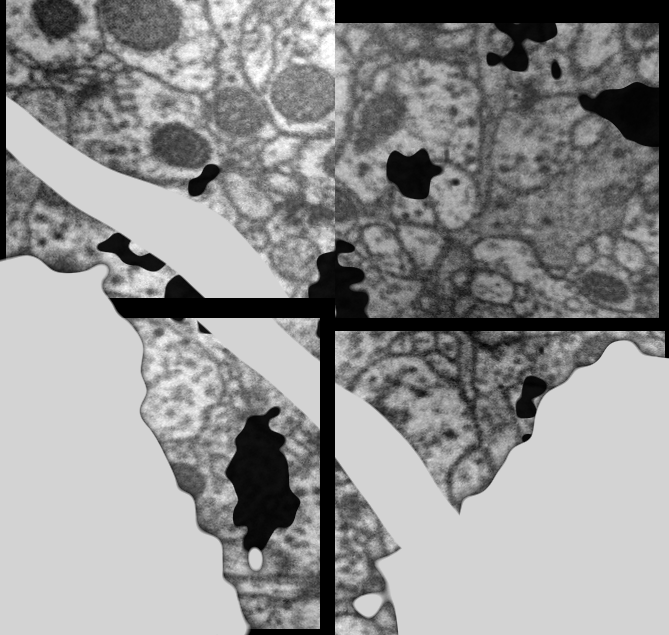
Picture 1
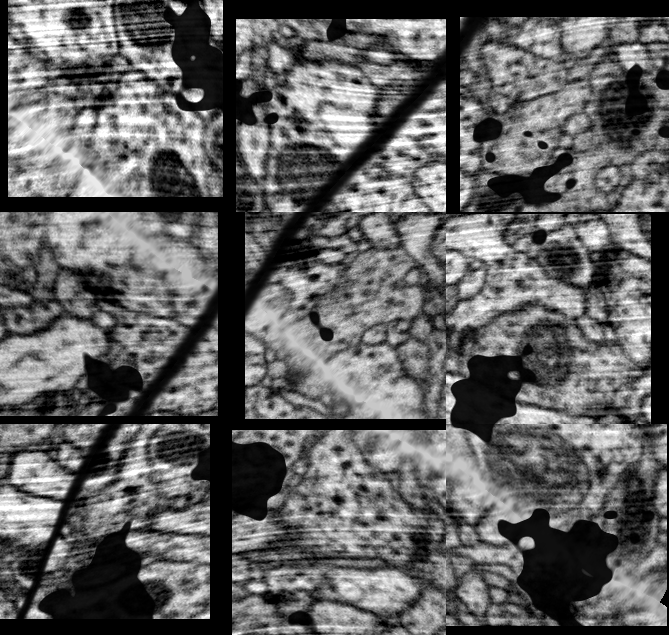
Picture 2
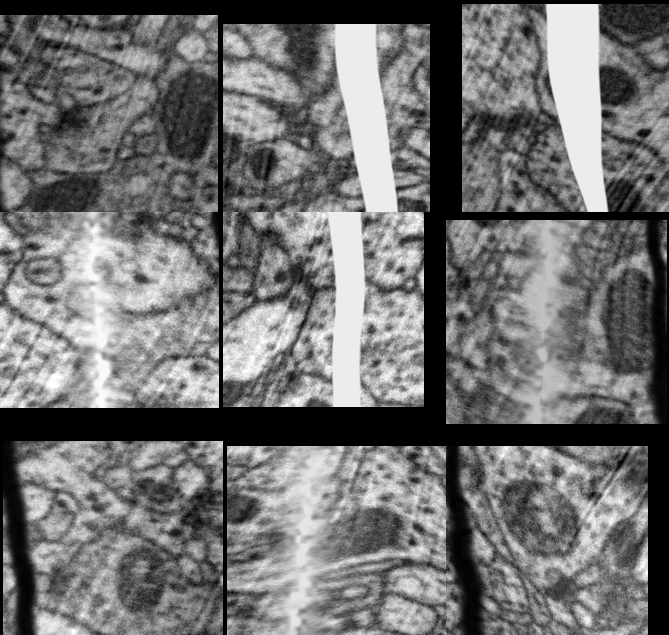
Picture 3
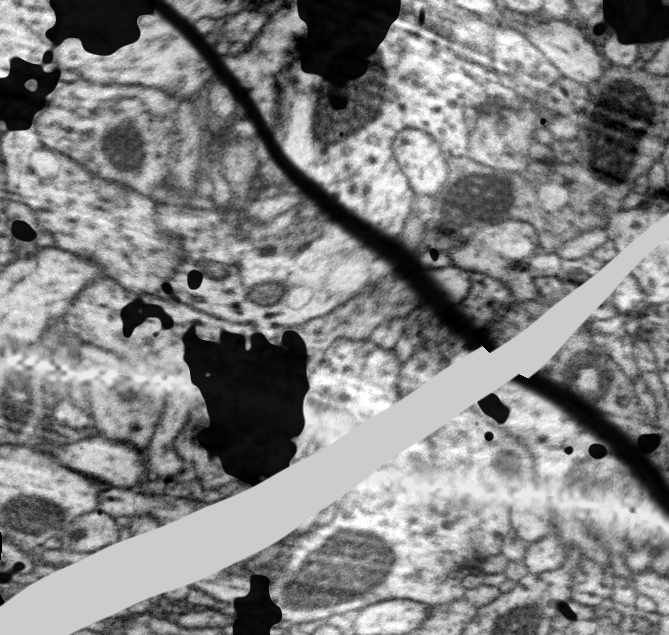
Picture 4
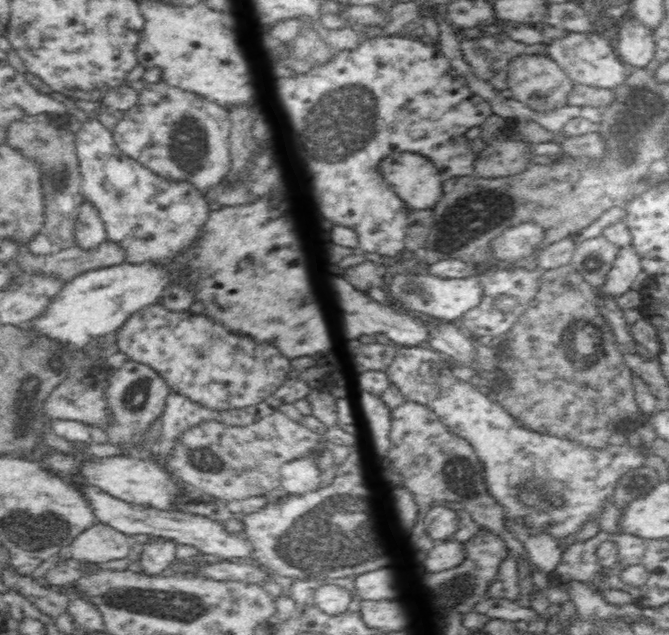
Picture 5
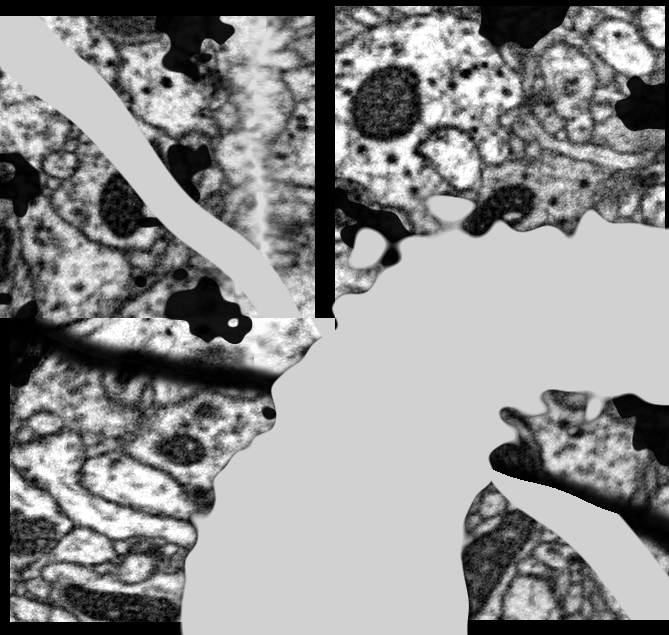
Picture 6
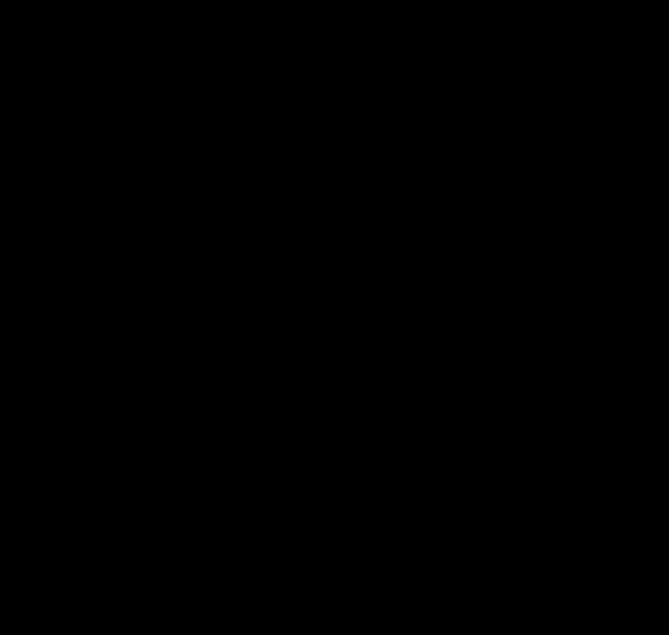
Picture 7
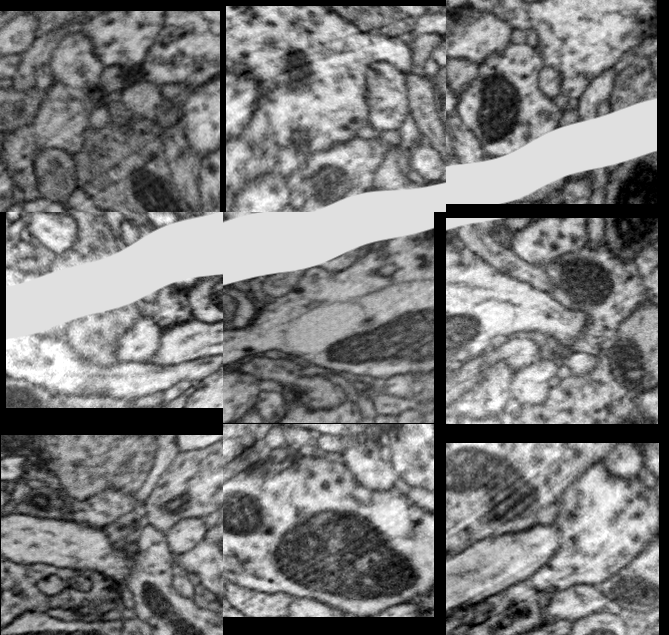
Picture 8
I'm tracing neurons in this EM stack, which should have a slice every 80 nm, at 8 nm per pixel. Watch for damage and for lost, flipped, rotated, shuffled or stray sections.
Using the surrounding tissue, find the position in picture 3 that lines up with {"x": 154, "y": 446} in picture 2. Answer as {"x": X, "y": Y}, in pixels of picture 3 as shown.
{"x": 423, "y": 74}

